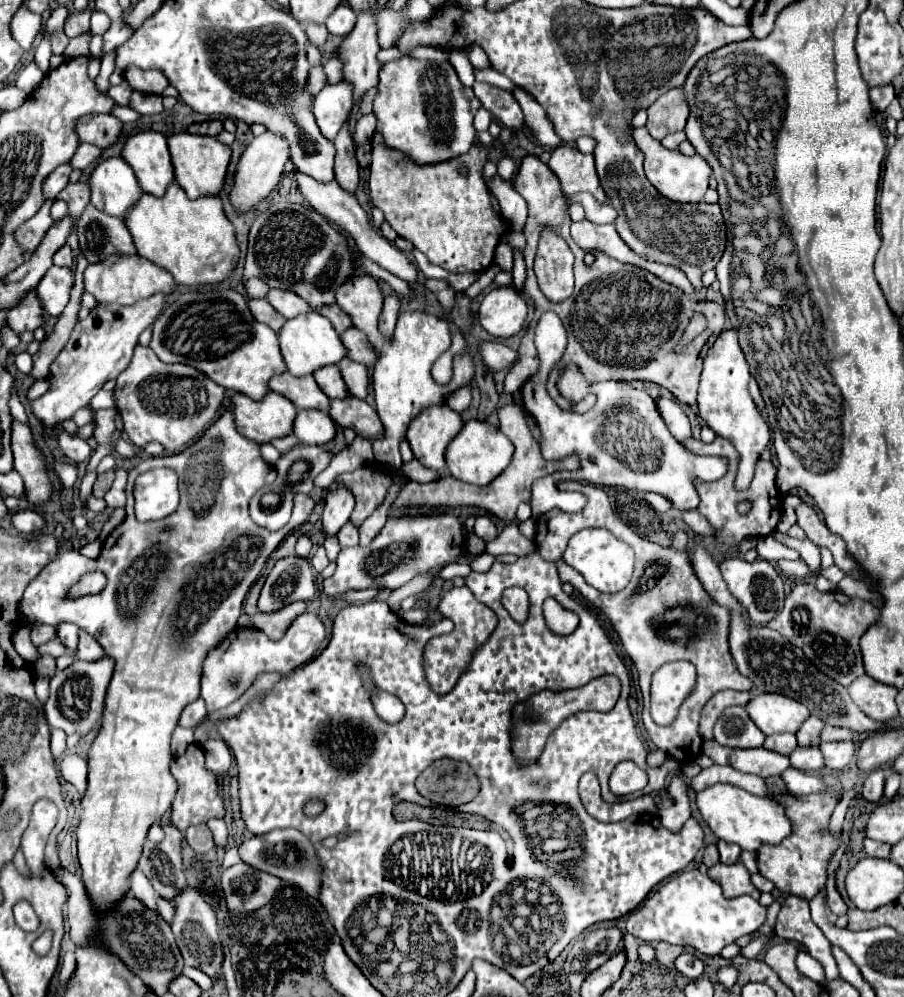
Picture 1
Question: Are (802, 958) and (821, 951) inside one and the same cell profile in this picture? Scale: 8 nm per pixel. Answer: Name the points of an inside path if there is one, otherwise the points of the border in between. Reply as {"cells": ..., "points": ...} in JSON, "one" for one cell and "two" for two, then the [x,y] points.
{"cells":"two","points":[[806,949],[808,951],[808,954],[811,955],[811,957],[814,960],[819,961],[819,963],[823,966],[826,975],[826,982]]}

